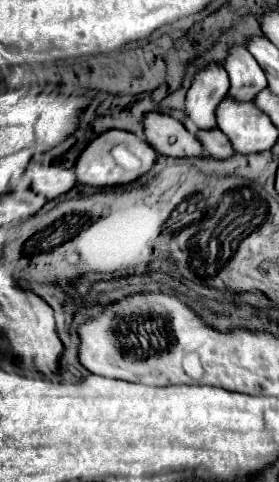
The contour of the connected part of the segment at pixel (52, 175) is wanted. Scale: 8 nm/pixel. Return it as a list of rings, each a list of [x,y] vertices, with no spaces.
[[[58,165],[32,167],[30,179],[32,179],[32,189],[44,195],[46,199],[56,199],[68,193],[78,183],[72,169],[64,169]]]

